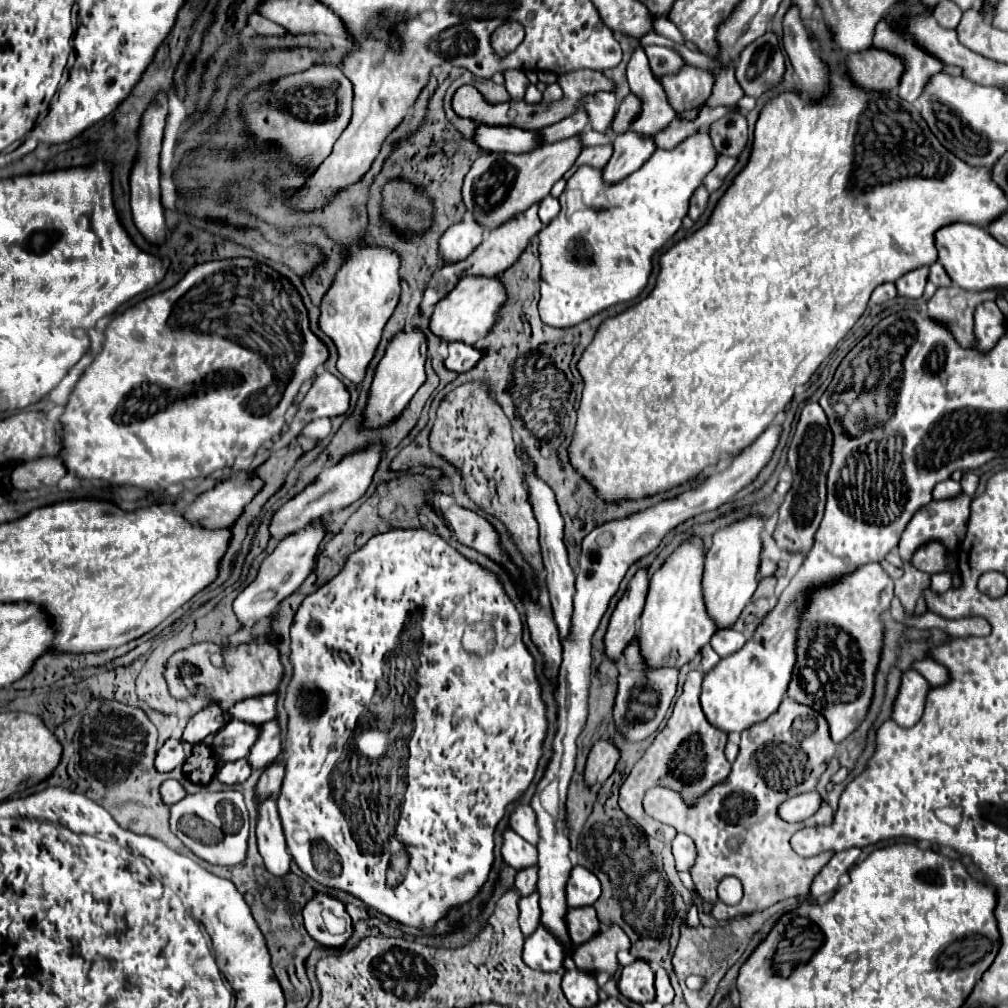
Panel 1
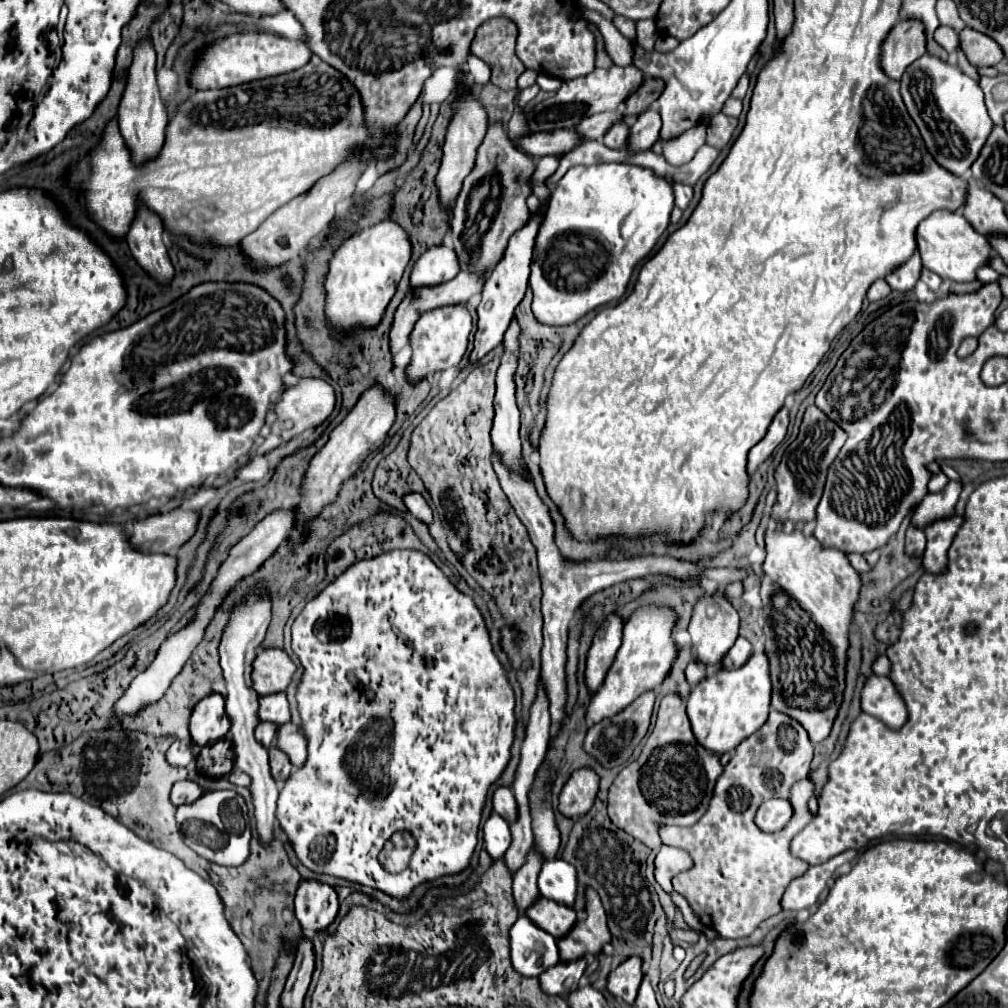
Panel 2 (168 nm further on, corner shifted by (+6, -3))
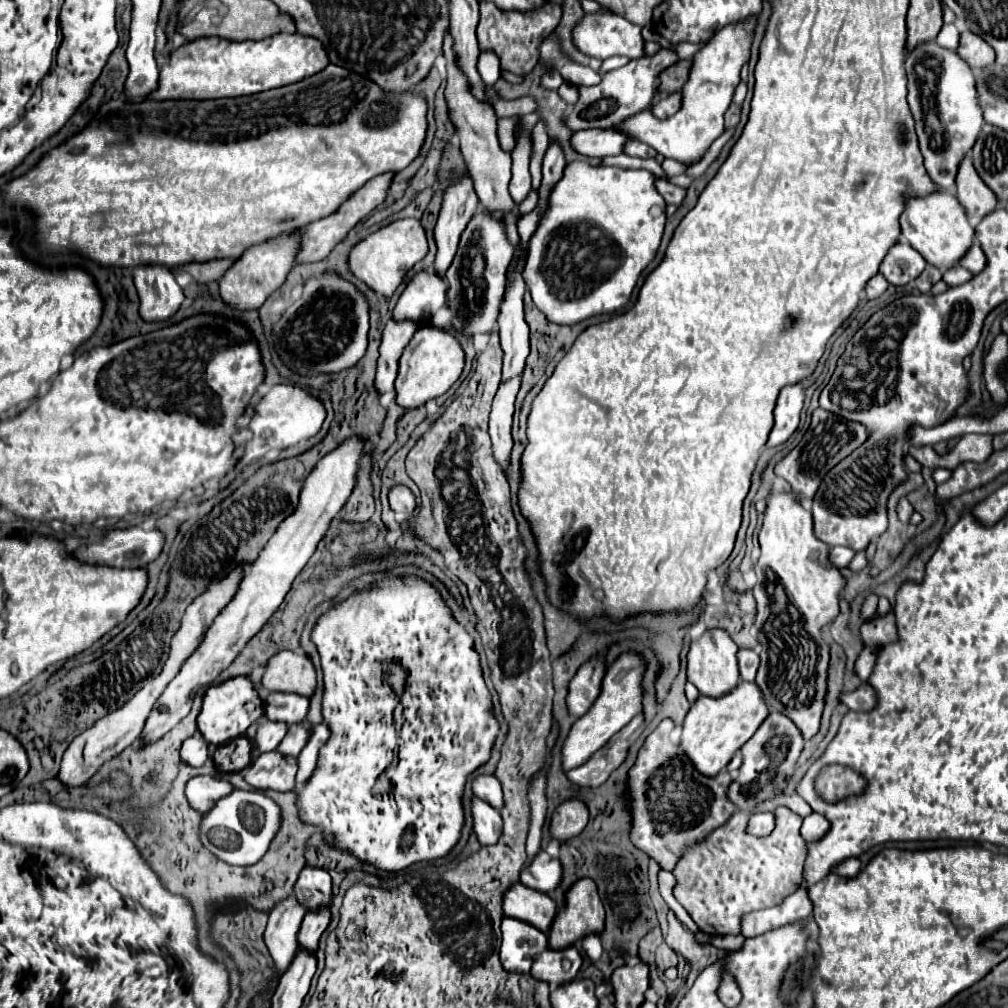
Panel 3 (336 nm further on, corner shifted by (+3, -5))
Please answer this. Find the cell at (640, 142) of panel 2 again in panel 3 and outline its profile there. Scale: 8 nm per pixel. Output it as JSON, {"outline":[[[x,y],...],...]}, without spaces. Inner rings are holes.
{"outline":[[[674,92],[674,94],[662,96],[662,98],[652,106],[652,114],[654,114],[656,118],[668,118],[668,116],[674,116],[680,106],[682,106],[682,94],[680,94],[680,92]]]}

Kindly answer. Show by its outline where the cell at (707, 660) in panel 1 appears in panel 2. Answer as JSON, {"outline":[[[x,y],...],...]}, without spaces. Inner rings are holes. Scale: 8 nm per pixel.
{"outline":[[[693,658],[693,660],[689,662],[685,674],[687,674],[687,682],[689,682],[691,686],[695,686],[699,680],[703,680],[703,678],[707,676],[707,664],[703,664],[703,662],[699,662],[697,658]]]}

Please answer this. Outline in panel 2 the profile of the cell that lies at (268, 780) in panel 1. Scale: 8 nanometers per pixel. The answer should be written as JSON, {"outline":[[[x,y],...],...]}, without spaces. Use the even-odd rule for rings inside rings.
{"outline":[[[275,746],[269,748],[269,768],[271,768],[271,776],[289,776],[291,774],[289,758]]]}

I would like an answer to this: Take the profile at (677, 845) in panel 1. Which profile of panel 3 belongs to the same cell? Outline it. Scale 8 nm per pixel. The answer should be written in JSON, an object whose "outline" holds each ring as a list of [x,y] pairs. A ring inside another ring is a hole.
{"outline":[[[662,870],[662,872],[658,874],[658,882],[660,882],[660,894],[662,894],[662,898],[666,900],[666,904],[670,906],[670,910],[674,910],[674,914],[678,916],[678,920],[680,920],[686,928],[690,928],[692,932],[698,932],[698,928],[696,928],[694,920],[690,918],[690,914],[682,908],[682,904],[680,904],[680,902],[674,898],[674,894],[672,894],[672,890],[674,890],[674,886],[676,886],[674,874]]]}

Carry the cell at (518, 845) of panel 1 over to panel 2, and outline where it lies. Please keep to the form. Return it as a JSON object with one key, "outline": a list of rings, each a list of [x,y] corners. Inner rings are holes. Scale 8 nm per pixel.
{"outline":[[[493,812],[483,826],[483,840],[485,840],[485,850],[493,860],[503,858],[503,854],[511,846],[509,824],[499,814]]]}

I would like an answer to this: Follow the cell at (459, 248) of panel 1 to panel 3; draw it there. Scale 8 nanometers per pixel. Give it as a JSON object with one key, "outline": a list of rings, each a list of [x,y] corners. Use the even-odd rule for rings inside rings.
{"outline":[[[432,270],[414,274],[392,310],[392,320],[428,324],[432,314],[446,304],[446,290],[446,280]]]}

